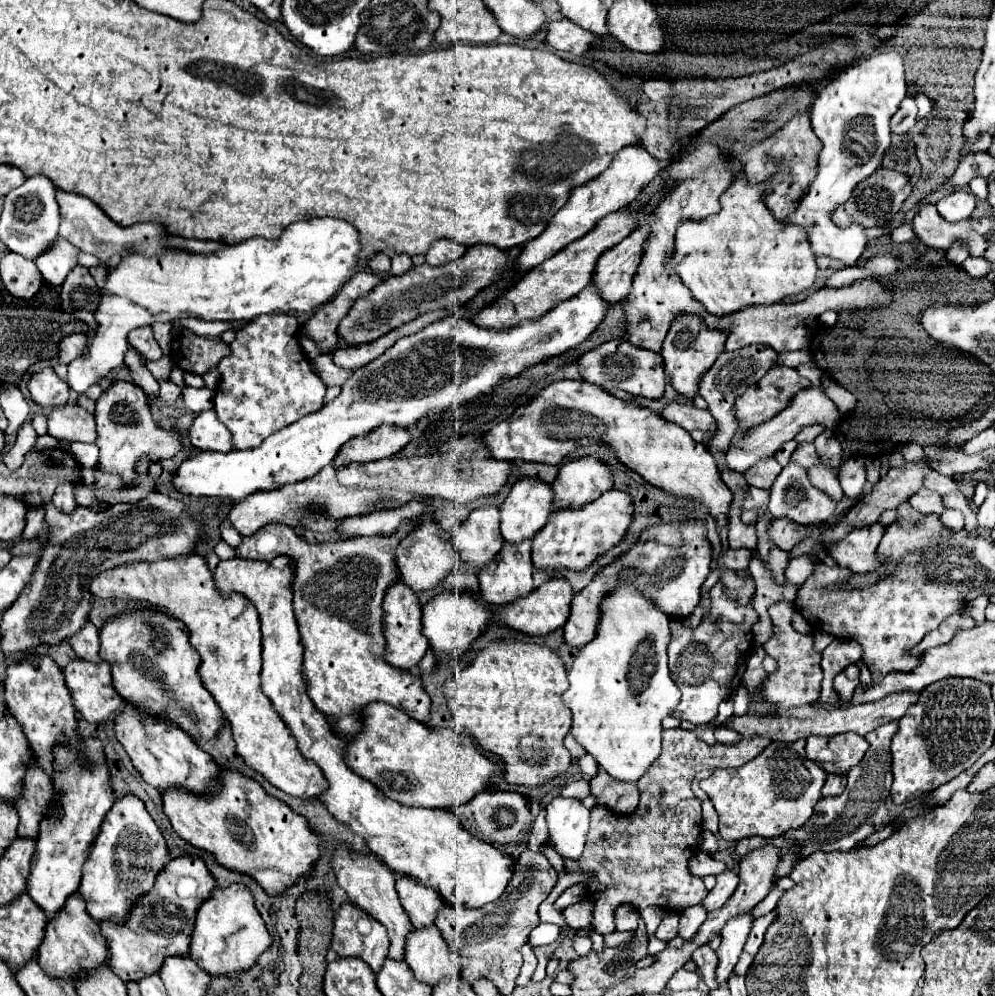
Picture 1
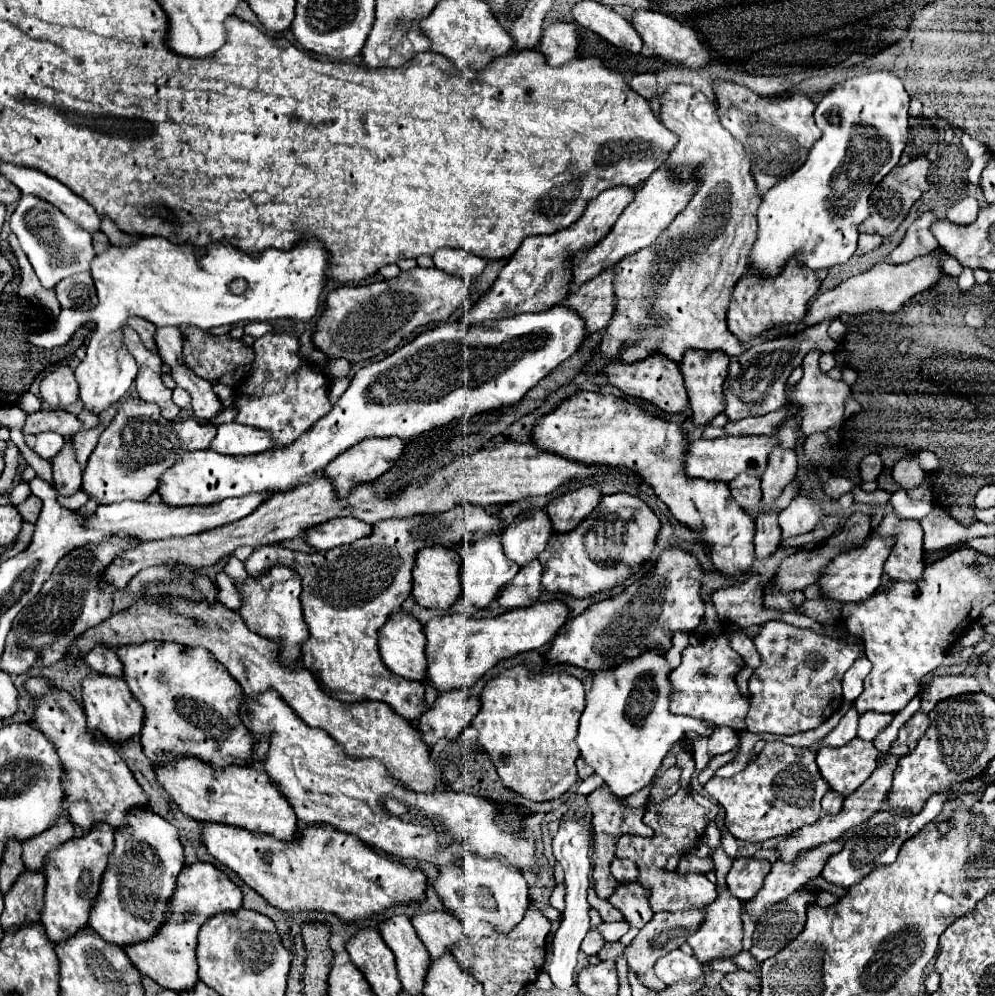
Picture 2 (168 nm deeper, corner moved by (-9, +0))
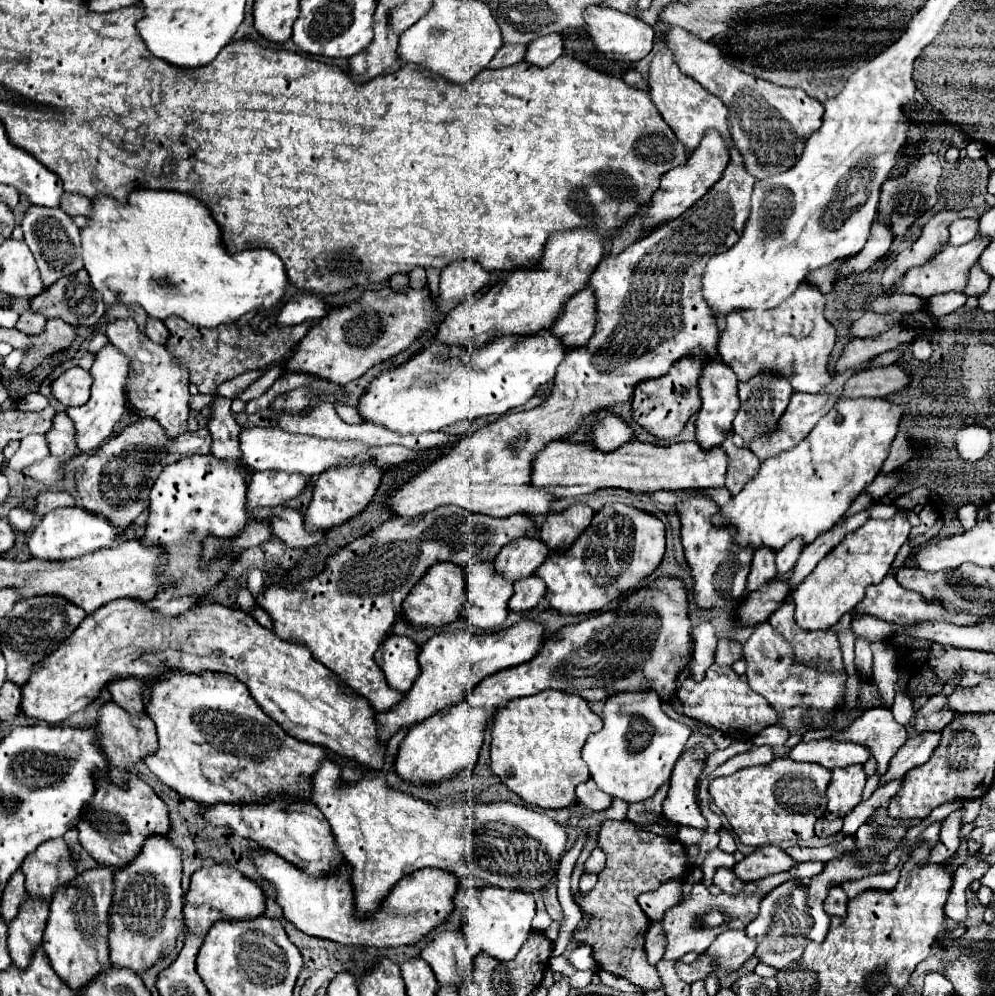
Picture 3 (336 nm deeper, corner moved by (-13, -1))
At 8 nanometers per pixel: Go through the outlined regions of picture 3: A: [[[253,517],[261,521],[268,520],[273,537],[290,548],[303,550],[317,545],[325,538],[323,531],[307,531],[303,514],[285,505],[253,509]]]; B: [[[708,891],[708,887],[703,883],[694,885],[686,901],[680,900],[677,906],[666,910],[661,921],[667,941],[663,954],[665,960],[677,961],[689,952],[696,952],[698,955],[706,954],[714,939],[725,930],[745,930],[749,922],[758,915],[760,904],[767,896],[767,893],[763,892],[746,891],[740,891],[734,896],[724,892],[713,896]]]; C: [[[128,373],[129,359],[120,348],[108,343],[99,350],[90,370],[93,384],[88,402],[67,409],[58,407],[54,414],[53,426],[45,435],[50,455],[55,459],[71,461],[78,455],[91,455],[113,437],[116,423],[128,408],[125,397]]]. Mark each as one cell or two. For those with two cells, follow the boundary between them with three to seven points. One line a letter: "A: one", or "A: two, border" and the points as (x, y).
A: one
B: one
C: two, border (65, 409), (75, 430), (77, 455)

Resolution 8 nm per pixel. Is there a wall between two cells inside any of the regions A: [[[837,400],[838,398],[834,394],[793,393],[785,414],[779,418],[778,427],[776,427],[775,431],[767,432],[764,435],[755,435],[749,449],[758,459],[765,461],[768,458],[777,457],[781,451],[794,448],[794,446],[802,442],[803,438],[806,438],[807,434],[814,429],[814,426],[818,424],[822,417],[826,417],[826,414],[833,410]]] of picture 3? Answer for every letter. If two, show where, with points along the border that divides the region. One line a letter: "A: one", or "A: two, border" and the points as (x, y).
A: one

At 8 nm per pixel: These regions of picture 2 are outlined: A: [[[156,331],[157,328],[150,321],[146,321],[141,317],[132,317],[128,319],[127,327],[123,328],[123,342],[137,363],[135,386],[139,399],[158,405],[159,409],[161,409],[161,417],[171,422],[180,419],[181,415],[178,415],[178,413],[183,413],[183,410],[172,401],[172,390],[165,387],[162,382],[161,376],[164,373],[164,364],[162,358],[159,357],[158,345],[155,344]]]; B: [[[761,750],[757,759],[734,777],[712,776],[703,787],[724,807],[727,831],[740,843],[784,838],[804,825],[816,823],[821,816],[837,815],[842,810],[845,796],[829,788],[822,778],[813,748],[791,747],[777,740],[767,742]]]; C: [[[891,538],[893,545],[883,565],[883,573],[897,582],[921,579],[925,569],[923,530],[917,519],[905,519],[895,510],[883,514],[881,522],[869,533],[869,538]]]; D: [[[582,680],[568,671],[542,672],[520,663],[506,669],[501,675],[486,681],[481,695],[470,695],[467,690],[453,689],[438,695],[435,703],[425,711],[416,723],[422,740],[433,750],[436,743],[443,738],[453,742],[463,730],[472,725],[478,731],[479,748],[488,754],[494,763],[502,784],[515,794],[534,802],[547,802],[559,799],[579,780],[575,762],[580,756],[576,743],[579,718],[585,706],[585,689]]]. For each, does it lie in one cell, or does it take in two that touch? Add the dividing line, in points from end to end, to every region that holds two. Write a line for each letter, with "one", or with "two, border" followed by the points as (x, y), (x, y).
A: two, border (127, 326), (137, 334), (141, 342), (149, 350), (158, 354)
B: two, border (829, 788), (820, 799), (821, 815)
C: one
D: two, border (479, 696), (479, 708), (470, 721), (471, 723)

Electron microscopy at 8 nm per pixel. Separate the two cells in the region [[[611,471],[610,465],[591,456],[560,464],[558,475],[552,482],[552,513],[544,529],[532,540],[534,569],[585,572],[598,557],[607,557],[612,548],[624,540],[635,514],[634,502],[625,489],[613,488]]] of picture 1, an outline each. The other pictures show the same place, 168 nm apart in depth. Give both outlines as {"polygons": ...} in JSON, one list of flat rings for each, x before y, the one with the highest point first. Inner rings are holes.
{"polygons":[[[591,456,560,464,558,475,552,482,552,512,564,509,579,509,601,497,613,488,610,465]],[[615,488,609,489,597,500,579,509,564,509,550,513,544,529,532,540,531,559,534,569,554,572,572,569,585,572,597,562,597,558,607,557,612,548,627,536,634,517,634,502,629,493]]]}

